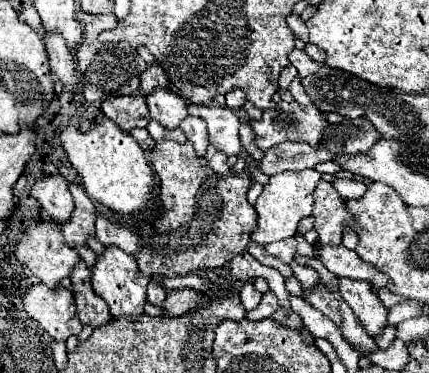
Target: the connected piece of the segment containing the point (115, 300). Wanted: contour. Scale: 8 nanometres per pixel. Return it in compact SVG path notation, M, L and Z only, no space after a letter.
M105 247L105 251L95 259L95 267L93 267L93 279L91 285L95 289L97 295L101 295L105 299L105 303L109 305L109 311L115 319L119 317L139 317L143 313L143 305L147 301L147 283L151 279L141 275L137 269L137 261L133 257L129 257L125 251L117 249L117 247Z

